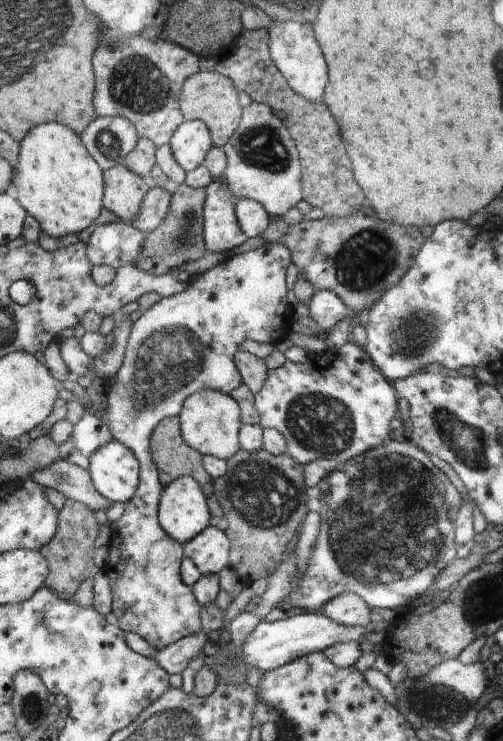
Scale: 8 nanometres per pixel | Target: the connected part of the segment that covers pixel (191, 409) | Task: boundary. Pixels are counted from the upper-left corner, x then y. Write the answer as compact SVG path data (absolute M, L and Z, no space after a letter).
M203 389L192 393L182 405L181 434L190 448L198 450L203 456L210 455L227 460L241 448L241 406L232 396L221 391Z

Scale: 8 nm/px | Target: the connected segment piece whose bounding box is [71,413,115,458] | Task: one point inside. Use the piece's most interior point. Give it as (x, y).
(91, 433)

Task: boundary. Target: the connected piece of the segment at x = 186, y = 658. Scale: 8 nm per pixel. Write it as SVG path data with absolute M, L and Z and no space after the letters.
M202 630L192 636L181 638L180 641L173 642L172 645L165 646L153 659L170 675L180 673L193 658L202 654L208 641L209 634Z

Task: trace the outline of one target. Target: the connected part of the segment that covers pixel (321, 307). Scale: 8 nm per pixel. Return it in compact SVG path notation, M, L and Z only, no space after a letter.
M318 290L308 302L309 315L316 322L320 333L325 335L334 326L340 324L343 318L349 316L349 308L332 290Z

